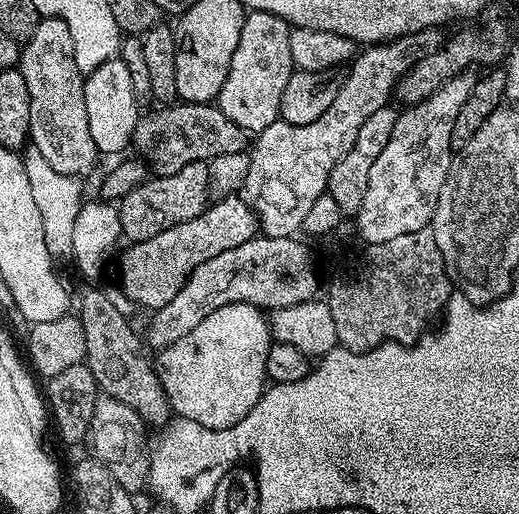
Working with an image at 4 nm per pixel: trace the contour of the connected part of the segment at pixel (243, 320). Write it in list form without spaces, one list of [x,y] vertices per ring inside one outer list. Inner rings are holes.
[[[243,301],[236,305],[226,305],[213,315],[201,319],[189,335],[177,339],[168,349],[158,354],[158,375],[167,396],[172,414],[201,423],[210,429],[228,429],[233,423],[241,423],[249,411],[263,398],[267,381],[267,356],[273,343],[271,327],[264,310],[257,305],[247,305]]]

